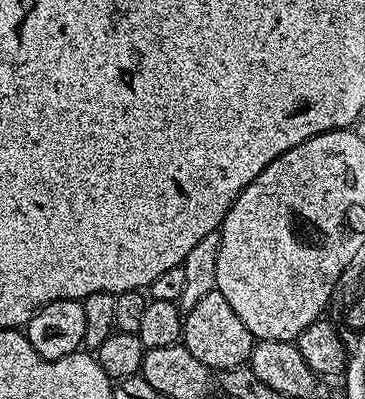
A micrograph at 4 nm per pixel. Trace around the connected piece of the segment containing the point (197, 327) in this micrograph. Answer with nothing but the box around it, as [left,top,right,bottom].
[181,289,256,371]

